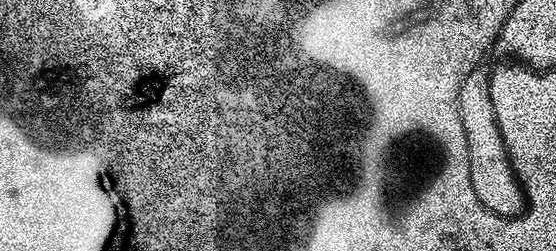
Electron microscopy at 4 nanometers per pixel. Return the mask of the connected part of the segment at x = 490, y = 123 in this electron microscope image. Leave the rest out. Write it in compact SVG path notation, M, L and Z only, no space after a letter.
M480 68L473 69L462 80L462 88L458 92L458 116L462 116L462 132L466 132L466 165L470 168L470 184L474 188L474 196L482 200L491 214L515 220L526 209L524 188L508 162L508 153L494 116L494 104L490 100L490 78Z

